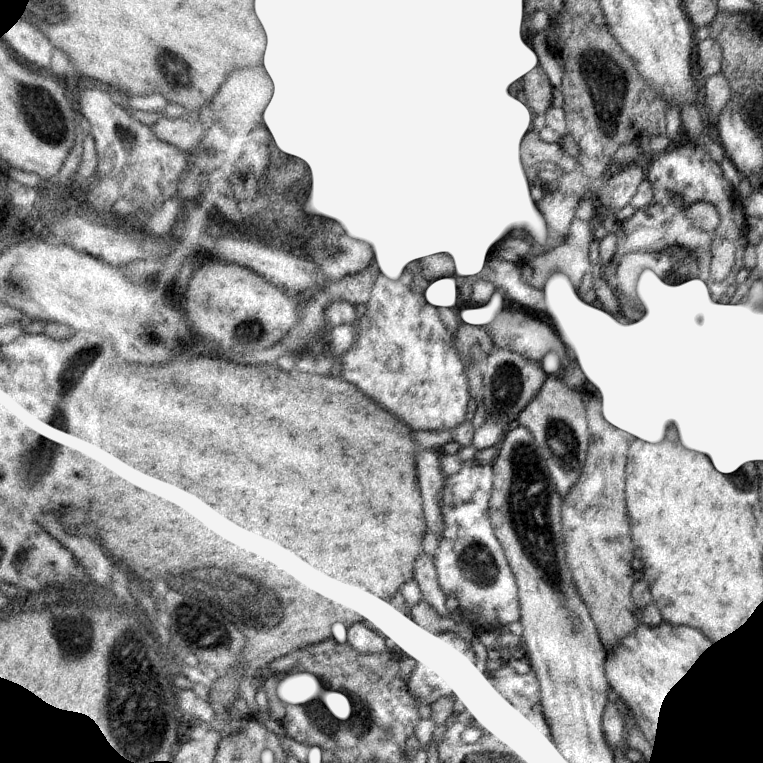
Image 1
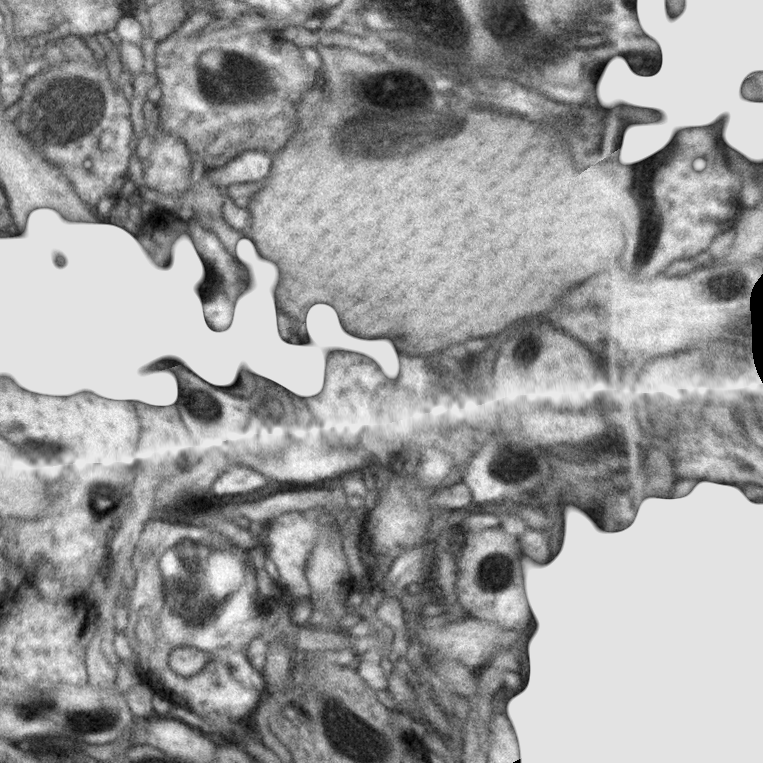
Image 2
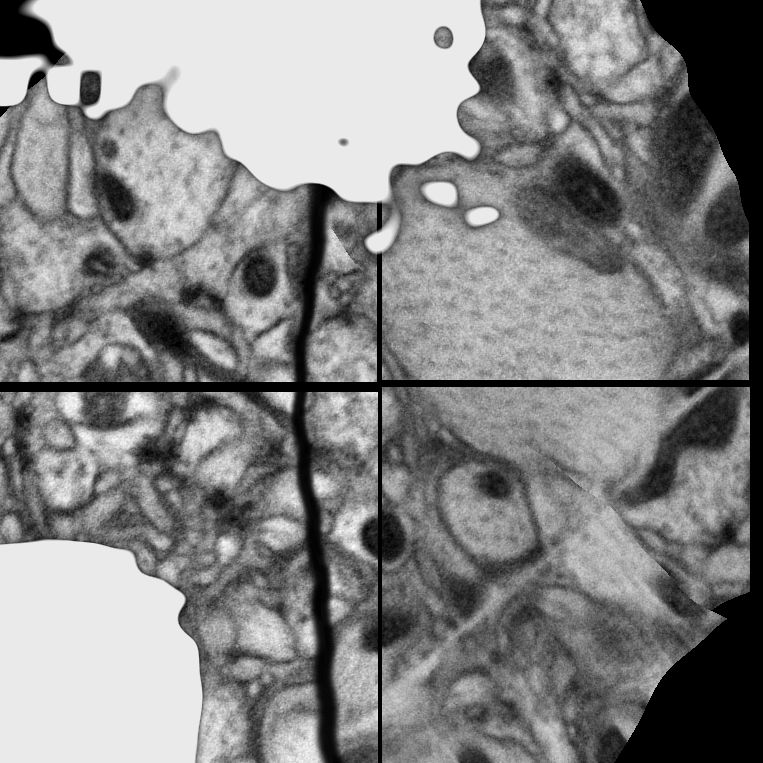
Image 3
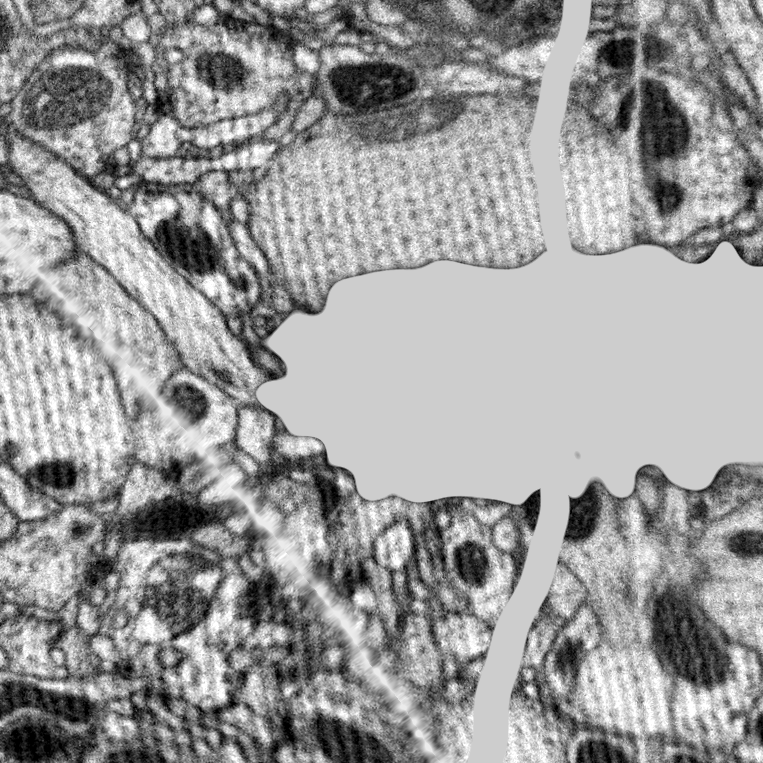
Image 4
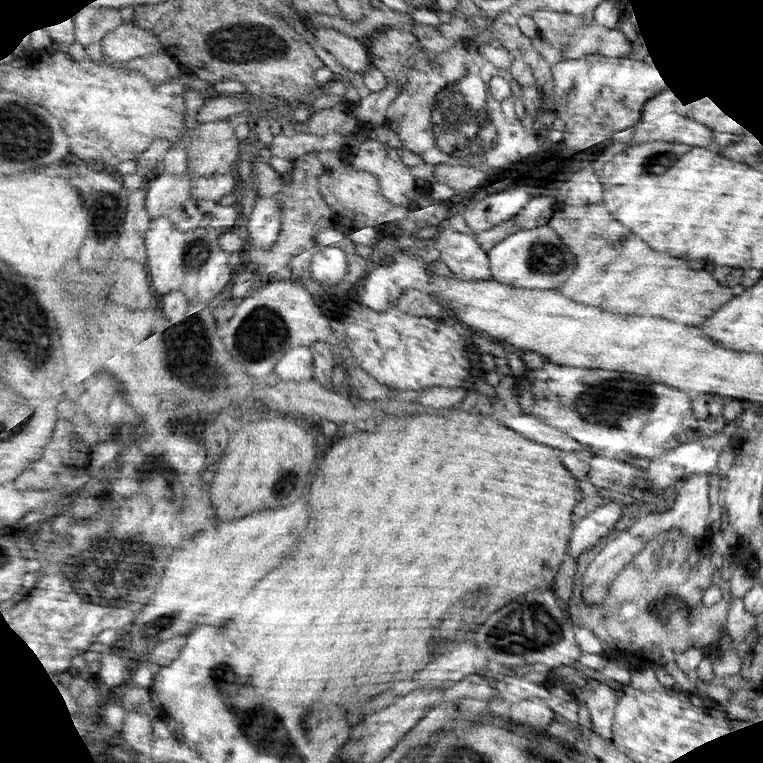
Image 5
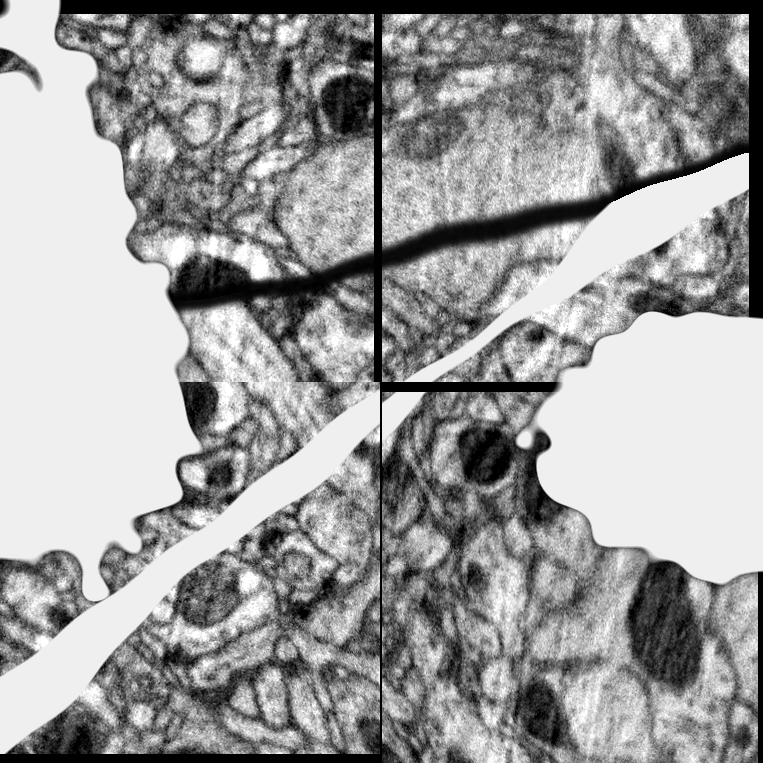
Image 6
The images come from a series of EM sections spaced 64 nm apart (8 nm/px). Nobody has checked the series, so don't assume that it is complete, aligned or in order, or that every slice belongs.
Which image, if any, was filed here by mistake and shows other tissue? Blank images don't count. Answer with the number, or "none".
none

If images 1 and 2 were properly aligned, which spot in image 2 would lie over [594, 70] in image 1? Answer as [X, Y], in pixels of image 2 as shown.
[363, 740]

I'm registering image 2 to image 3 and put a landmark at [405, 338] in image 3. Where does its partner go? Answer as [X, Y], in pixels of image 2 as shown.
[376, 315]

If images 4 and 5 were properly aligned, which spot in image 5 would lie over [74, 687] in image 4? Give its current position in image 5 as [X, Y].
[497, 7]

